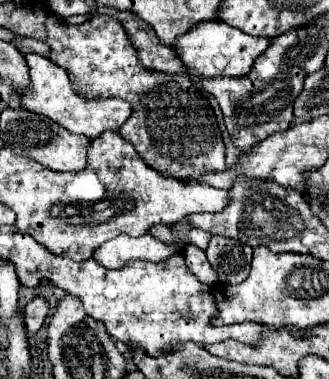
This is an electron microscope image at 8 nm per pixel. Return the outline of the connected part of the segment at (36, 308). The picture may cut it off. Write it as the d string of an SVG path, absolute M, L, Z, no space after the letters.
M34 298L26 304L24 322L26 322L26 330L30 336L34 336L42 328L46 314L48 314L48 302L44 298Z

